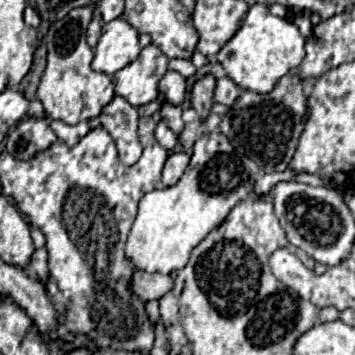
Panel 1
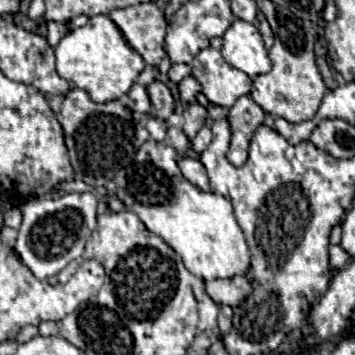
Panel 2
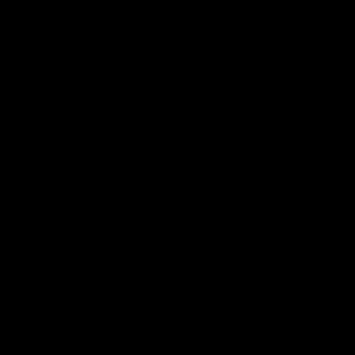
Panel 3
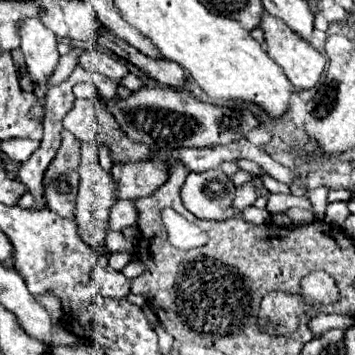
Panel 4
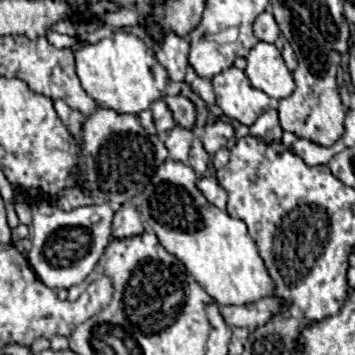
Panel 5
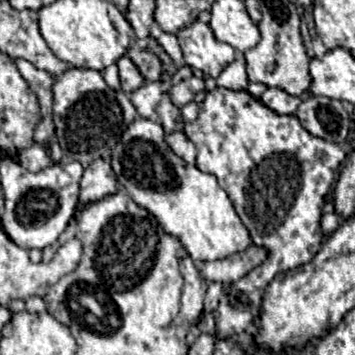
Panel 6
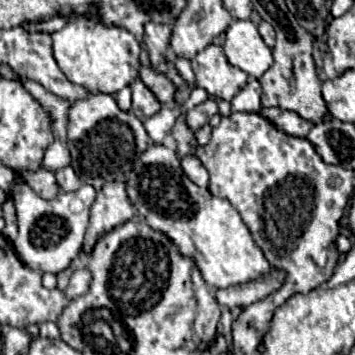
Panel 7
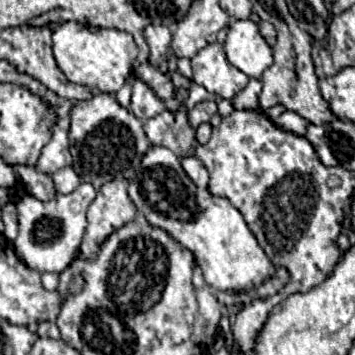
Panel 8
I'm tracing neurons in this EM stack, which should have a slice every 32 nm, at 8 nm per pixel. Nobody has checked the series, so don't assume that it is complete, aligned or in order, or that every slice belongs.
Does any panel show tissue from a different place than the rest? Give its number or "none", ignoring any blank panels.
4

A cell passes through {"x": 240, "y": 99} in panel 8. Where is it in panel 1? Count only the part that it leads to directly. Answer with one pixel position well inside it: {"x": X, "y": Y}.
{"x": 119, "y": 119}

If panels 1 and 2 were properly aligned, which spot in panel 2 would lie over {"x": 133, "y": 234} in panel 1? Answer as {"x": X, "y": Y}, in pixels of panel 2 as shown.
{"x": 239, "y": 237}

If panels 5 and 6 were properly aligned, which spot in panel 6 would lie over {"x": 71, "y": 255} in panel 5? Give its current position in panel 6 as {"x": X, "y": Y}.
{"x": 43, "y": 216}

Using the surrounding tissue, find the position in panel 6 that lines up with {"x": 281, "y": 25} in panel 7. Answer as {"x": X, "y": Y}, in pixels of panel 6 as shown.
{"x": 268, "y": 0}

